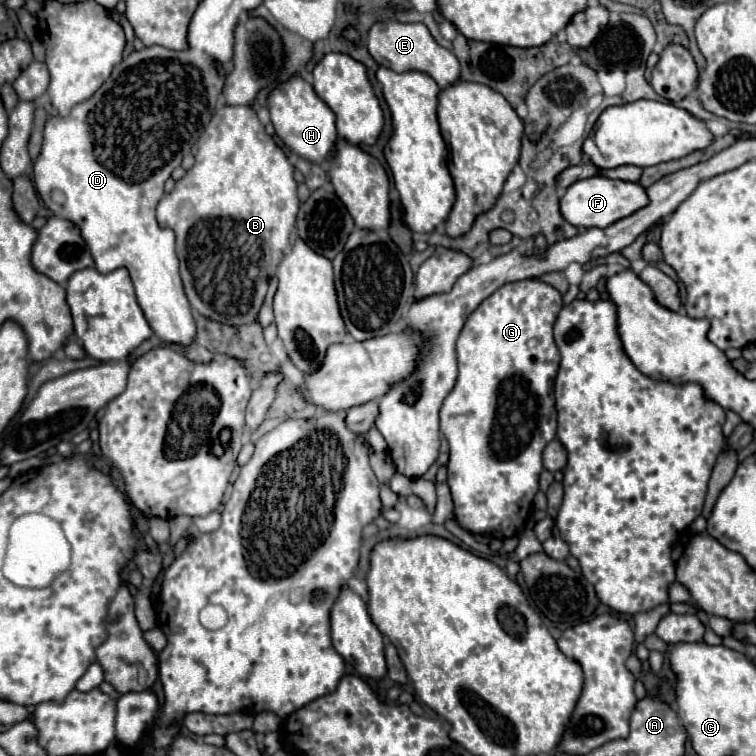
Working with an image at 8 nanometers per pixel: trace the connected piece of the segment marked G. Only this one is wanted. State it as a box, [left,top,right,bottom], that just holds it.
[440,280,562,540]

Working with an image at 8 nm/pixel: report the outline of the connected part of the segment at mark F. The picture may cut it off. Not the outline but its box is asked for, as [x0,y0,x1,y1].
[560,176,648,228]

